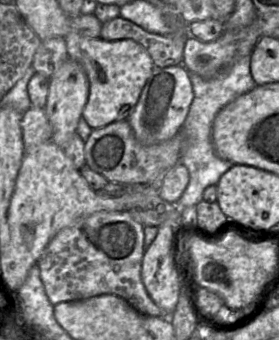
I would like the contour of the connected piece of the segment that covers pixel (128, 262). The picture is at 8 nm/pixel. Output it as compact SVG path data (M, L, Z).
M102 210L60 230L49 242L37 264L45 293L53 306L113 294L143 315L165 316L147 293L141 279L144 252L144 226L135 221L128 211Z

